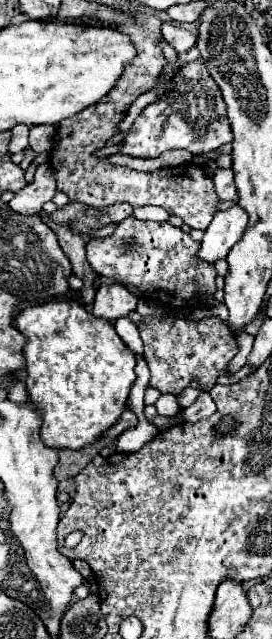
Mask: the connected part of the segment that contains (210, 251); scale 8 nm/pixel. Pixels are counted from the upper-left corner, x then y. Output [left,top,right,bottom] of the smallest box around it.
[196,204,248,264]

